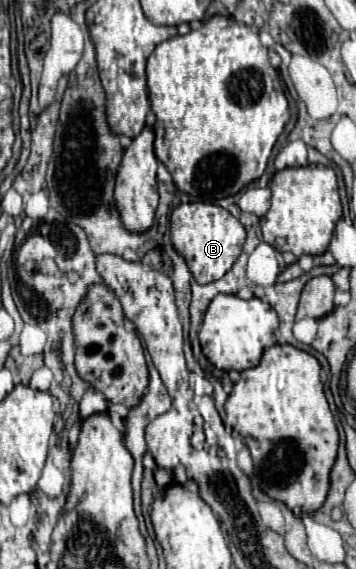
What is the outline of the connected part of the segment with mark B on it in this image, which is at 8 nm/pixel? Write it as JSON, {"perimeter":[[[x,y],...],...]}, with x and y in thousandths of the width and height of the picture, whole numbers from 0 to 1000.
{"perimeter":[[[576,355],[508,359],[480,373],[475,397],[486,436],[520,453],[542,489],[559,499],[604,496],[632,478],[643,478],[654,460],[671,453],[688,425],[688,401],[677,397],[677,390],[660,380],[649,380],[632,366],[604,359]]]}

